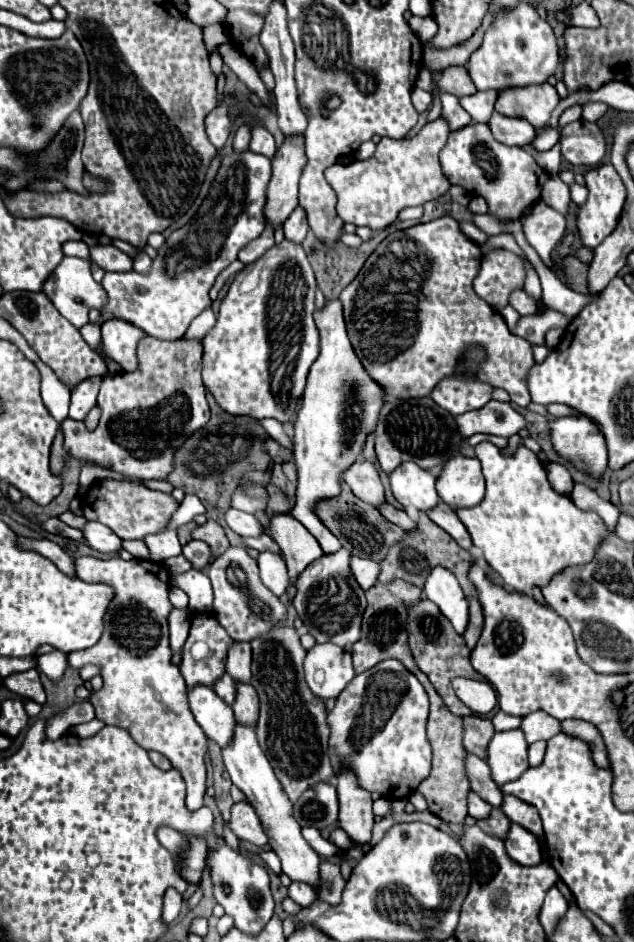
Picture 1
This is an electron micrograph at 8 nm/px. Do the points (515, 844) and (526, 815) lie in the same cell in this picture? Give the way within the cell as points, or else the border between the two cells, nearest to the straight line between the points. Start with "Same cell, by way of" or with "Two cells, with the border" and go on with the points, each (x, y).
Two cells, with the border (513, 823), (520, 824), (522, 828), (526, 828), (526, 830), (529, 830), (538, 838), (543, 855)

